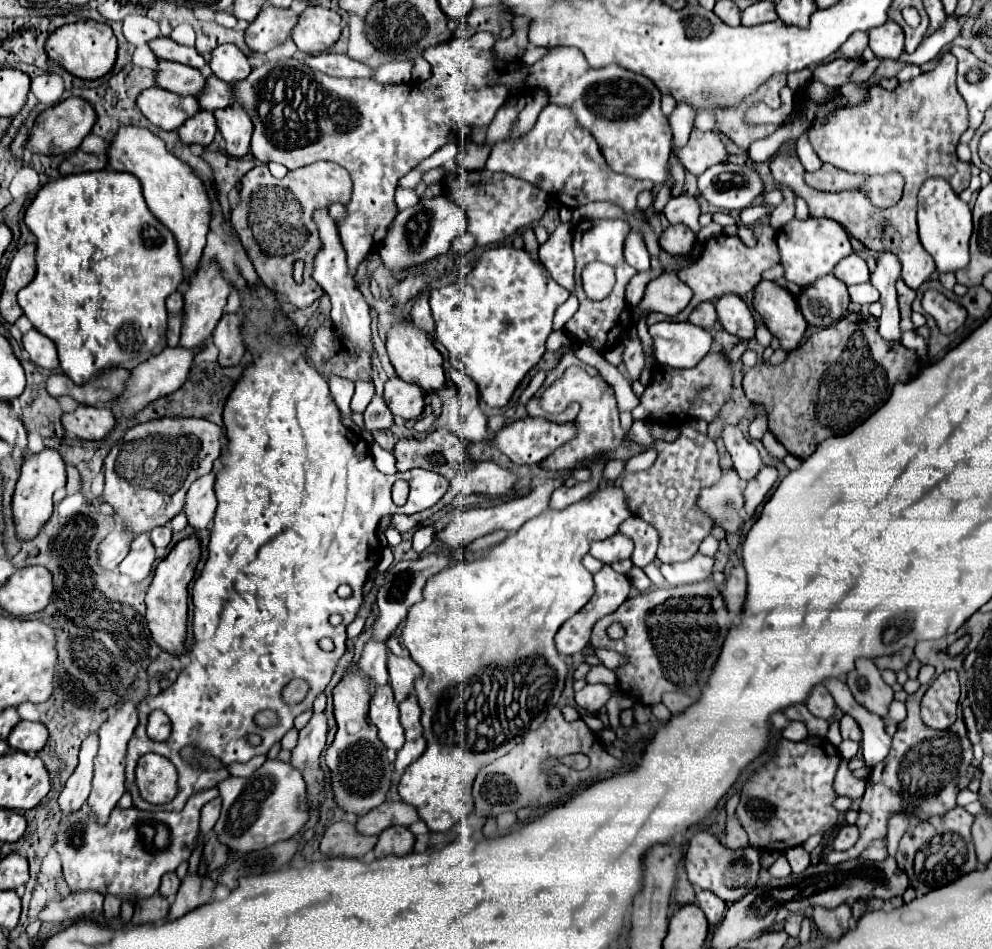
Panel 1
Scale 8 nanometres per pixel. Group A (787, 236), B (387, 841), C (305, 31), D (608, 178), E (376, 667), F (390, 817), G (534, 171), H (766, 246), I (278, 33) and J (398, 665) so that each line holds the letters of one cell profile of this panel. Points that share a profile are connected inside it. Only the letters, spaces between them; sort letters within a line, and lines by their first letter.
A
B
C
D G
E
F
H
I
J

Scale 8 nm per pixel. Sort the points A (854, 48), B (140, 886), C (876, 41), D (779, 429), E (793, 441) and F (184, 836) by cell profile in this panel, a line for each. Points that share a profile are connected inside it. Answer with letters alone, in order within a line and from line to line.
A
B F
C
D E

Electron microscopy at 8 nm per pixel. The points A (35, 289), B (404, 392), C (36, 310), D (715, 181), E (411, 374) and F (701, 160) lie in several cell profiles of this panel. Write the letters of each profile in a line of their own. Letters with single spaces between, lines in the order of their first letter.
A C
B
D
E
F

